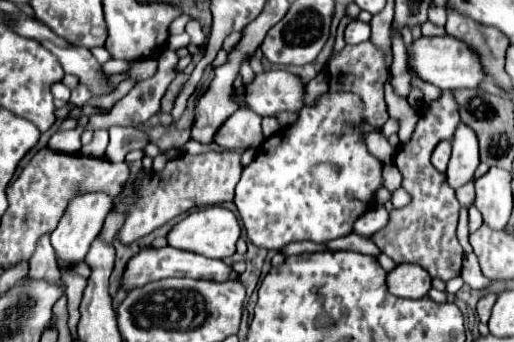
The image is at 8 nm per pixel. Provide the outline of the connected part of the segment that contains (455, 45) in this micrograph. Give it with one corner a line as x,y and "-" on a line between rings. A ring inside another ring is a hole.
420,36
418,40
414,40
408,46
406,52
408,52
408,70
416,78
434,84
440,90
478,88
478,84
486,78
480,68
480,60
478,60
476,52
472,52
468,48
468,44
464,44
452,36
434,36
434,38

